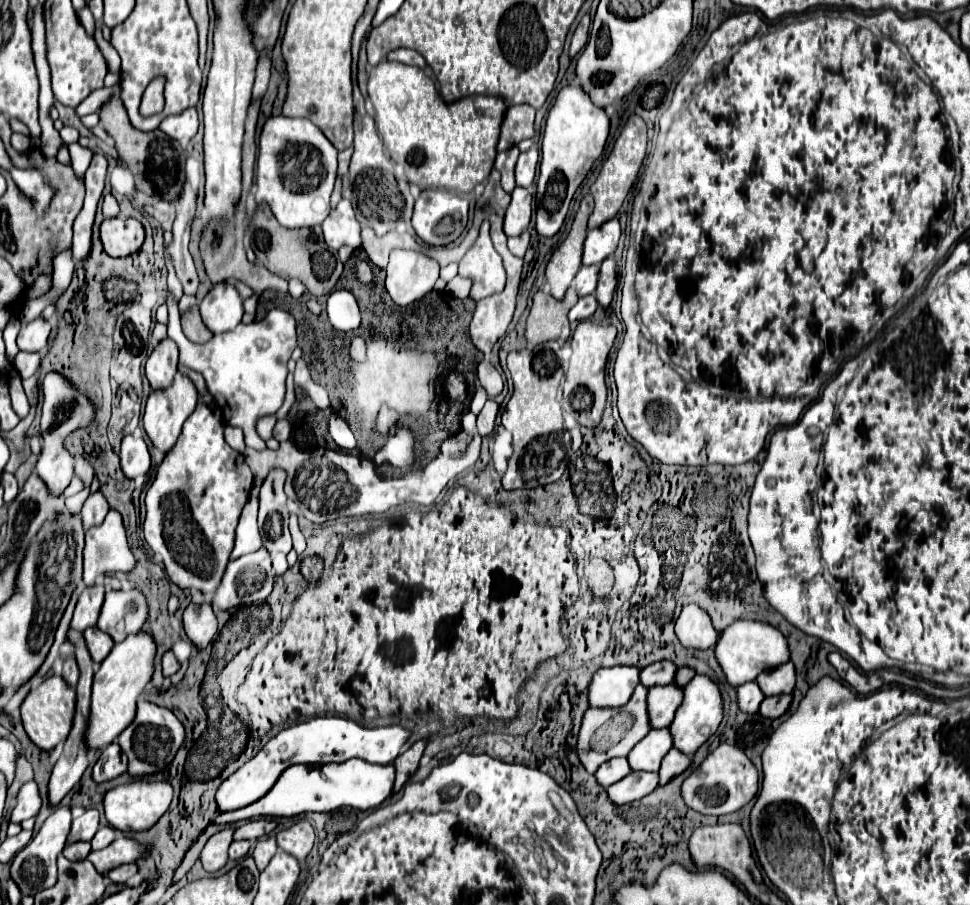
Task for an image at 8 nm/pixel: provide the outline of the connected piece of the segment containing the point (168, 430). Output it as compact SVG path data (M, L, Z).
M177 374L175 384L171 388L167 388L167 392L151 392L145 404L145 414L143 414L143 428L153 444L153 448L157 448L161 454L167 454L175 442L177 436L181 434L181 426L187 420L187 416L195 410L197 406L197 390L193 386L193 382L189 378L185 378L183 374Z

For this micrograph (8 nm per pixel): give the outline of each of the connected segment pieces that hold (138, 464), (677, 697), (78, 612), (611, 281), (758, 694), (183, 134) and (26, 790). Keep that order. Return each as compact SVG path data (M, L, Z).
M125 436L121 440L121 470L127 478L135 480L139 476L145 476L151 468L151 456L147 450L147 444L141 436Z
M677 684L653 686L649 692L649 716L653 728L665 728L673 722L675 712L683 702L683 688Z
M101 582L85 588L79 596L77 606L75 606L71 628L83 632L85 628L95 626L99 612L101 612L101 606L103 606L103 598L105 598L105 588Z
M609 256L603 264L601 264L601 272L599 272L599 284L597 284L597 290L595 290L595 296L599 300L599 304L603 308L607 308L611 304L611 298L613 298L613 292L617 288L617 276L618 268L615 264L615 258Z
M747 682L737 686L737 698L739 698L739 708L751 714L759 710L759 704L765 700L765 694L759 690L757 682Z
M187 108L187 112L181 112L179 116L167 116L161 122L161 130L171 136L173 140L191 140L197 134L197 110L195 108Z
M31 780L31 782L25 782L21 788L19 788L19 794L17 794L17 806L13 808L11 812L11 822L21 822L25 818L31 818L31 816L37 816L41 808L41 798L39 798L39 790L37 790L37 784Z

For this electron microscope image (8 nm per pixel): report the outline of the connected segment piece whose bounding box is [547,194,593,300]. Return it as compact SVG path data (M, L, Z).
M587 194L581 200L579 212L575 214L573 226L569 236L563 240L563 244L553 252L549 264L547 264L547 282L551 284L551 296L561 300L565 290L569 288L571 280L581 268L581 254L583 254L583 242L587 236L587 218L593 210L593 196Z

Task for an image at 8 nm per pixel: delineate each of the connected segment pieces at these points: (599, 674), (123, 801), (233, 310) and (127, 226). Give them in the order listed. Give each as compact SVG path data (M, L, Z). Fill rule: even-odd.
M613 666L597 670L589 686L589 704L593 708L625 706L639 684L639 672L641 668L637 666Z
M133 780L129 784L123 786L115 786L111 788L105 798L105 816L109 820L109 824L119 832L119 834L127 834L127 832L141 832L141 830L149 830L159 816L169 808L173 798L173 788L169 782L149 782L149 780Z
M217 284L215 290L211 290L201 306L199 314L207 330L213 334L229 332L233 330L243 316L243 298L237 294L237 290L229 284Z
M119 216L103 220L103 224L99 226L99 234L101 234L103 250L115 258L133 254L143 244L145 238L145 230L141 222Z

